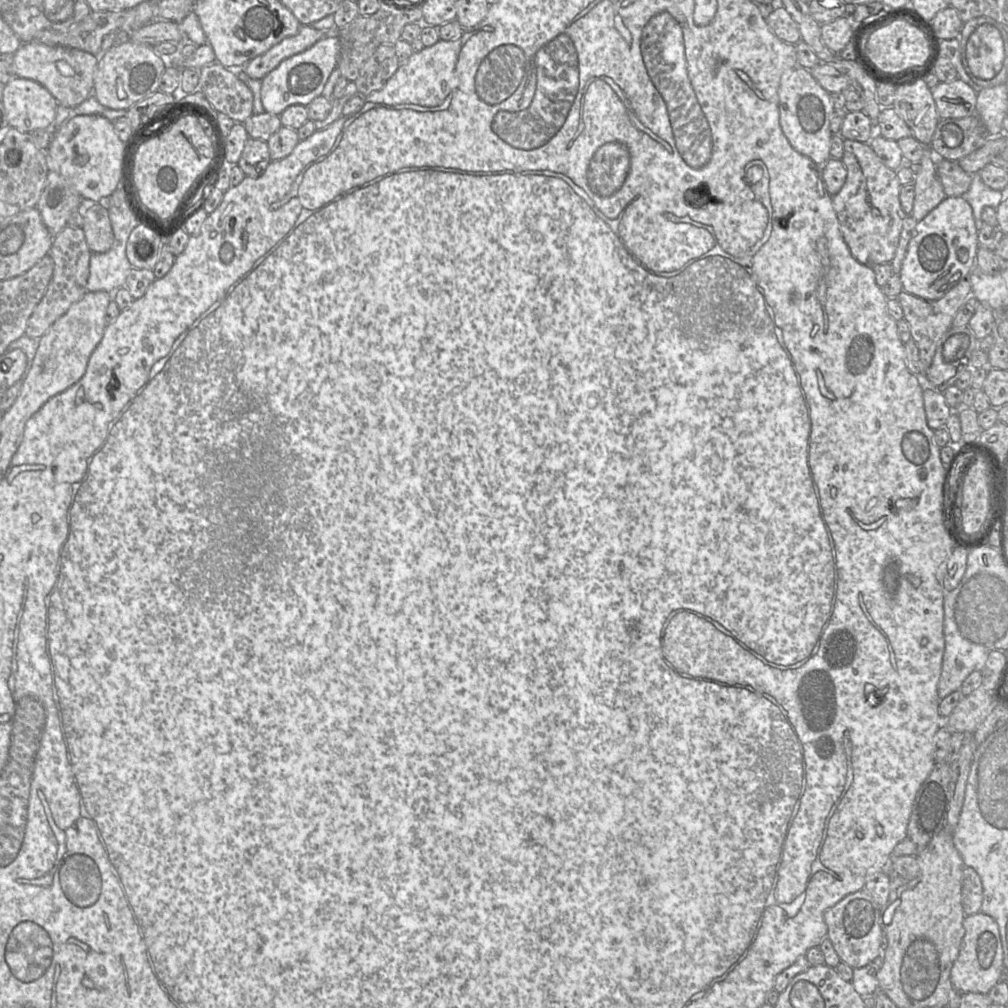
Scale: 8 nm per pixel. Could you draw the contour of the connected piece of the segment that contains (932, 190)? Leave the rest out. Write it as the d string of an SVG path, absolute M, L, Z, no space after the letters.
M926 147L921 161L921 170L914 184L914 204L911 216L917 221L922 220L930 211L938 206L947 196L936 172L937 157Z

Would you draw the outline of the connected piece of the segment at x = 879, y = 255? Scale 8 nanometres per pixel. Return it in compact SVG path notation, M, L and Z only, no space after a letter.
M844 140L841 161L847 170L846 180L832 202L844 241L852 256L867 267L891 263L908 216L901 207L896 171L882 163L869 143L854 140Z

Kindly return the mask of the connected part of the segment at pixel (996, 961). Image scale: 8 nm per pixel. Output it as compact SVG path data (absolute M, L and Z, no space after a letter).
M978 912L965 916L963 927L965 934L960 944L958 957L950 972L952 986L961 993L988 994L990 989L1000 981L1004 964L998 924L991 916Z

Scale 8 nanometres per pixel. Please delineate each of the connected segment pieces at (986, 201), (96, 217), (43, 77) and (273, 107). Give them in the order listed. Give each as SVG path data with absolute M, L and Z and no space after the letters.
M978 173L971 175L970 187L962 196L971 205L975 224L979 230L983 225L982 209L986 206L996 209L1007 193L1006 191L994 190L985 185Z
M101 198L83 213L82 230L90 252L107 252L113 242L114 234L106 205L107 198Z
M40 42L23 43L13 54L15 73L19 78L33 80L56 99L57 103L73 109L83 102L93 91L97 57L74 48L49 46Z
M329 37L317 41L313 46L283 60L275 69L261 80L261 102L266 113L280 115L291 105L307 106L320 96L324 86L337 68L339 58L339 39Z

